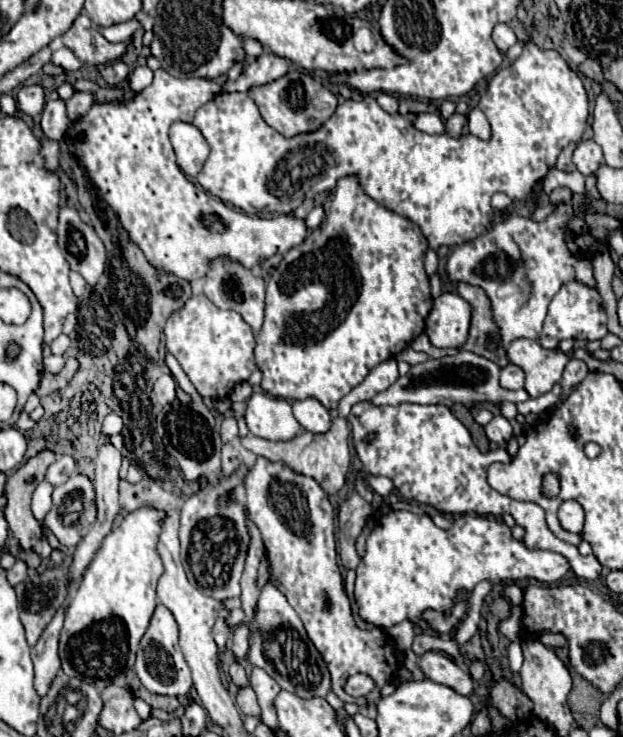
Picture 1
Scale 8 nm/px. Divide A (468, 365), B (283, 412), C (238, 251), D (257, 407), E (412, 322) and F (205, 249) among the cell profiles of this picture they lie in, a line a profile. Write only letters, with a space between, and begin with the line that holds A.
A
B D
C F
E

